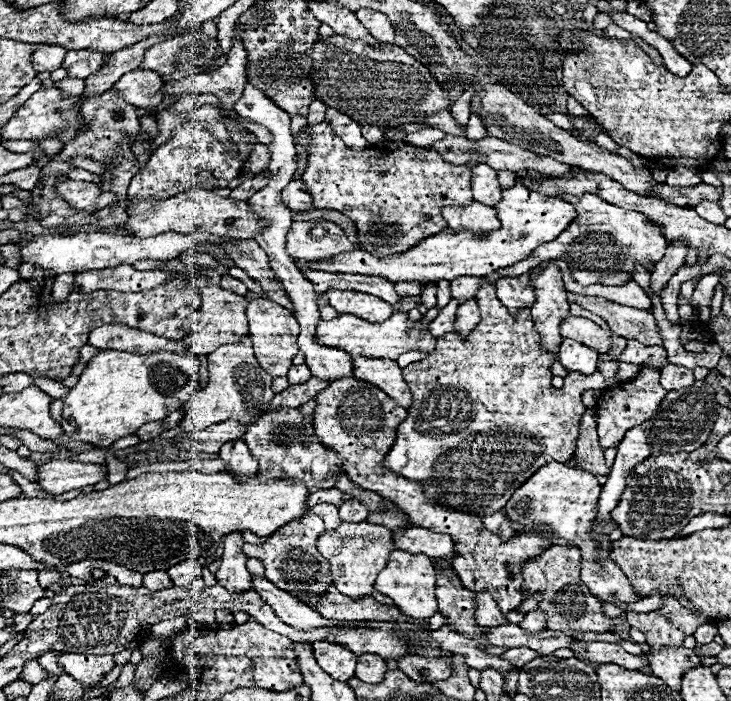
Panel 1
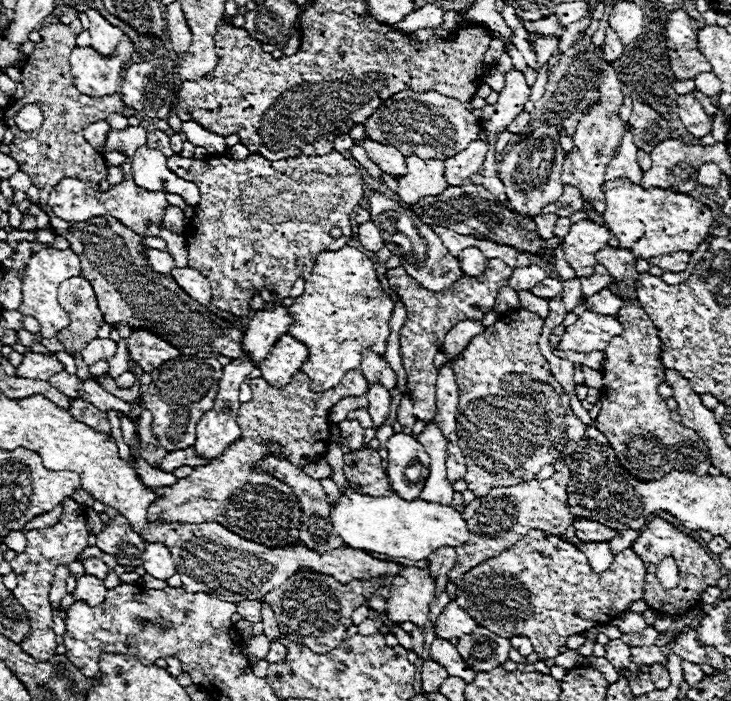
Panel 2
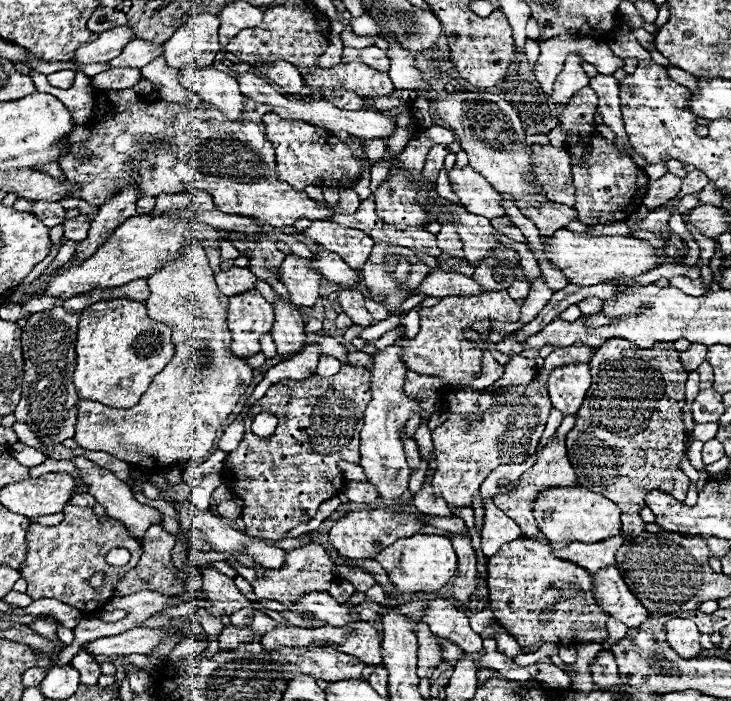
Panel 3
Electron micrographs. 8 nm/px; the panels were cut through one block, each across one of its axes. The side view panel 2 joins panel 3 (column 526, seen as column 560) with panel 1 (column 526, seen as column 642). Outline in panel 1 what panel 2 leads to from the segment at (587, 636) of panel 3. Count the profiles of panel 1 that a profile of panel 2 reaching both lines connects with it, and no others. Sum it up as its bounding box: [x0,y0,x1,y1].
[522,546,616,636]

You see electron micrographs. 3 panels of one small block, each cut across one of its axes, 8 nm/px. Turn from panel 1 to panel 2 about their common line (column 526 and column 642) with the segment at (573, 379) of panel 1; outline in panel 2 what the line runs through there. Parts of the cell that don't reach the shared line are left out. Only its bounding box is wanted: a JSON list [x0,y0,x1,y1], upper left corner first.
[598,302,712,480]

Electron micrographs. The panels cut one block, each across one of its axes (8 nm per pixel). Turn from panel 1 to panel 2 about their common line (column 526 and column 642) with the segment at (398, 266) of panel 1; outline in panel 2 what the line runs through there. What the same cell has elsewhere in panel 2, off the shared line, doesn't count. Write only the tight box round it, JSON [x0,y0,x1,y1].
[602,180,714,258]

